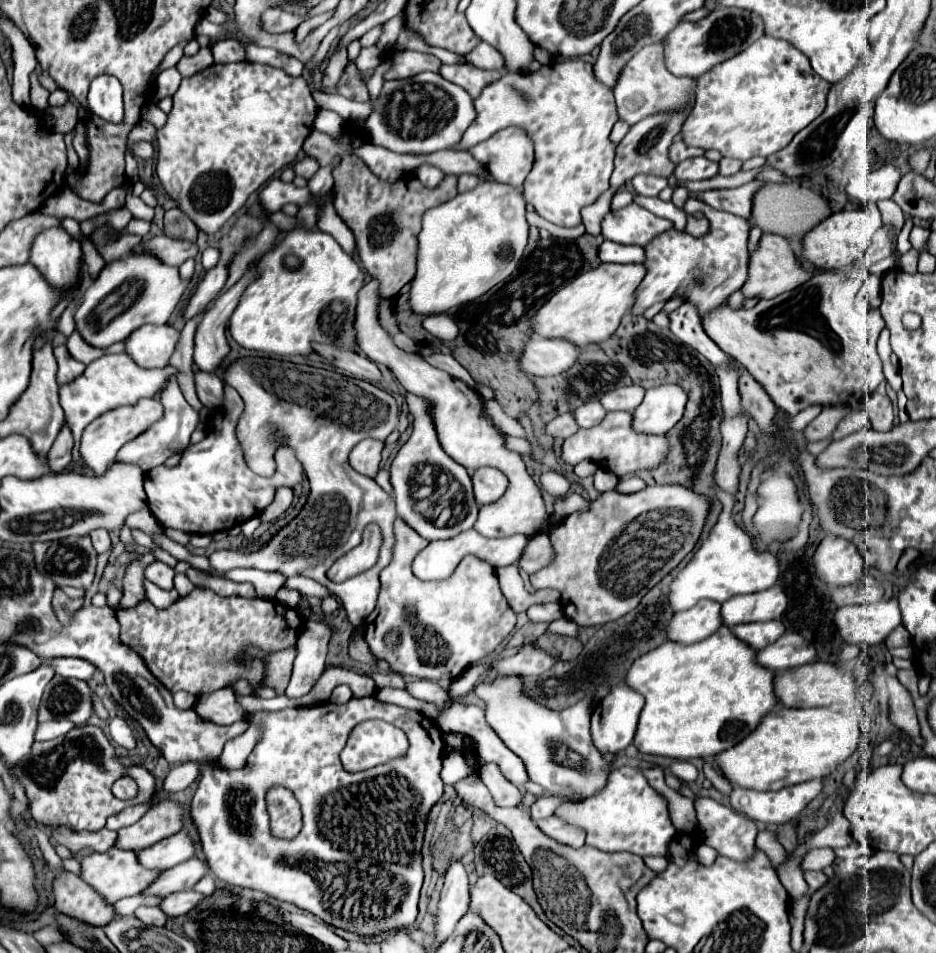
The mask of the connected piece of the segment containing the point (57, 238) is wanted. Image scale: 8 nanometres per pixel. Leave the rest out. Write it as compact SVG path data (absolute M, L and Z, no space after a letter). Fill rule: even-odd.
M50 228L44 230L36 236L32 250L30 250L30 262L40 270L40 274L46 278L46 282L50 282L50 286L64 290L62 300L52 308L50 316L56 320L72 302L74 298L78 298L80 294L80 284L82 284L82 248L80 242L76 238L72 238L64 228Z

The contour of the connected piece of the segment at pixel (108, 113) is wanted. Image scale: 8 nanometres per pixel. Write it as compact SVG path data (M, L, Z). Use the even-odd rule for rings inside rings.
M98 76L90 84L86 104L98 118L120 124L124 120L122 110L122 84L114 76Z

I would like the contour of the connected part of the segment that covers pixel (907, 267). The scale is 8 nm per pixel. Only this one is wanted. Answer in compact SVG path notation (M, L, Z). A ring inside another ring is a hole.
M910 250L910 252L906 252L902 258L900 258L900 264L898 264L898 268L900 270L904 270L904 272L916 272L916 264L918 264L918 250Z

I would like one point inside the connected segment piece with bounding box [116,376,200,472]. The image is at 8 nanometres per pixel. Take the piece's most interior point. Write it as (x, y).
(171, 434)

